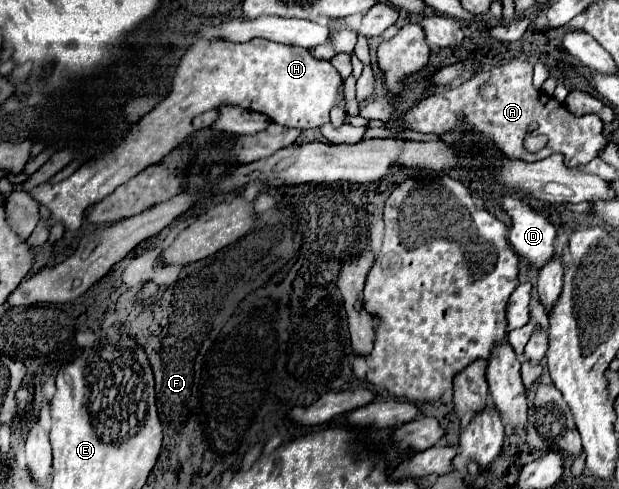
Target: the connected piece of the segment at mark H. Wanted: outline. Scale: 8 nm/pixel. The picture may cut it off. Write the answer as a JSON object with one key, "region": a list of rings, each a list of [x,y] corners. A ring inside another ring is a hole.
{"region":[[[200,39],[190,45],[180,59],[168,97],[142,117],[120,147],[102,159],[82,165],[68,179],[56,185],[42,183],[28,193],[32,193],[50,211],[50,217],[42,221],[46,229],[62,223],[64,229],[76,231],[82,225],[82,215],[90,205],[102,201],[118,185],[126,183],[148,165],[158,163],[178,143],[190,137],[196,131],[192,126],[192,119],[196,115],[228,103],[266,113],[272,121],[286,127],[312,129],[330,123],[328,115],[332,107],[346,107],[340,89],[340,73],[328,61],[316,59],[310,49],[274,43],[268,39],[250,39],[248,43],[232,43],[224,39],[214,39],[208,43]]]}

